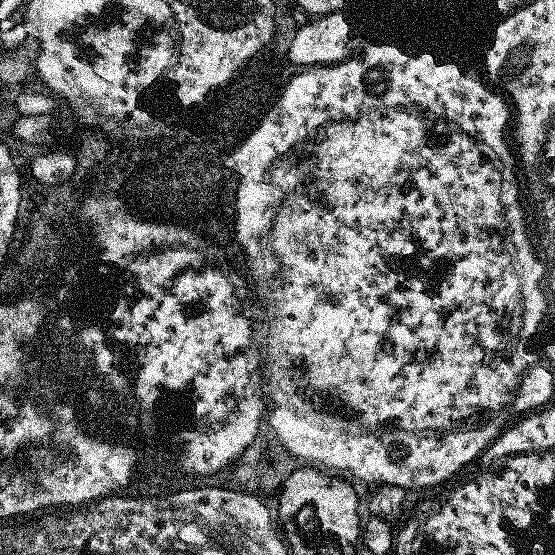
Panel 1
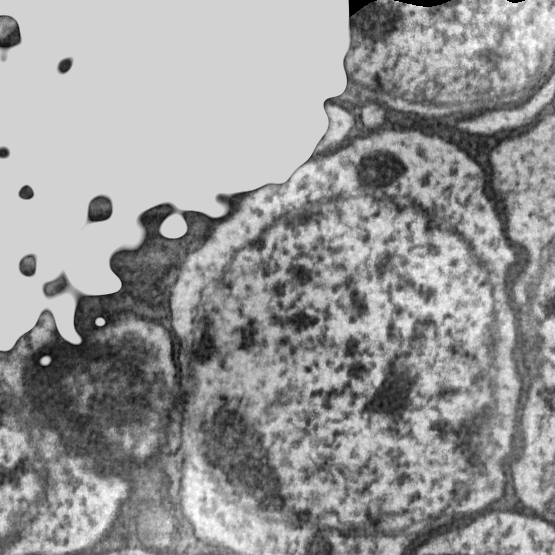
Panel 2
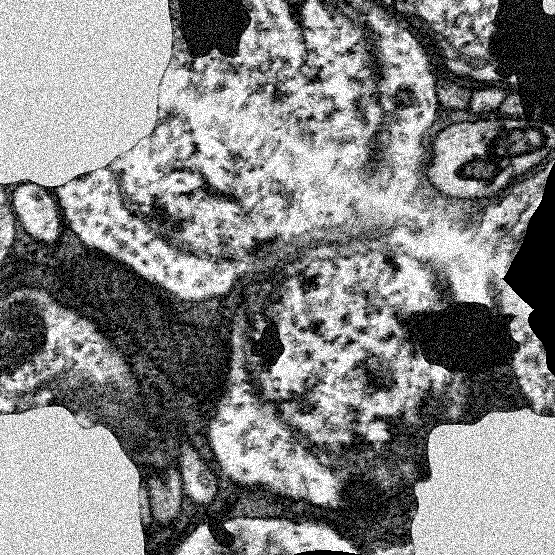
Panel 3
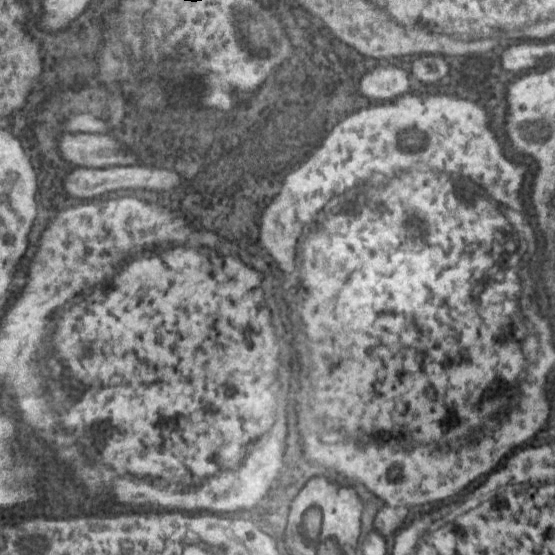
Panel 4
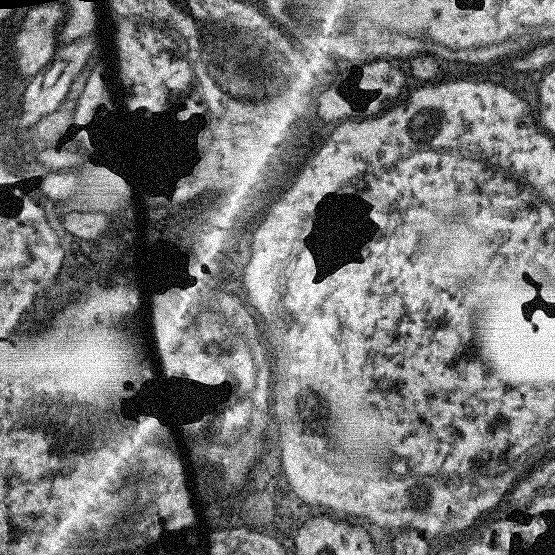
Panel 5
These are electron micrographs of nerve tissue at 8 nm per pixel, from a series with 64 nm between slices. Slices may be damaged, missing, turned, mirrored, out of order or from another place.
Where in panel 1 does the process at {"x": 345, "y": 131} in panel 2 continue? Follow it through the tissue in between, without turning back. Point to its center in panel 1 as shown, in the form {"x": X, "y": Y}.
{"x": 331, "y": 41}

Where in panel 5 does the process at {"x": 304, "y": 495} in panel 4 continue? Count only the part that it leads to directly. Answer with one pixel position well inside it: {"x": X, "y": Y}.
{"x": 352, "y": 545}

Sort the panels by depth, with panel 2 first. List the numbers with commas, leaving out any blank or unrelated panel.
2, 5, 1, 3, 4

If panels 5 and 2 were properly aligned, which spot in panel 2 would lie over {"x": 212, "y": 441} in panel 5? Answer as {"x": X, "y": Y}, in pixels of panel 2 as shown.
{"x": 120, "y": 457}

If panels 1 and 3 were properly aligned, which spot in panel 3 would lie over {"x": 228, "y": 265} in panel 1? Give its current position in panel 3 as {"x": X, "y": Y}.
{"x": 269, "y": 300}

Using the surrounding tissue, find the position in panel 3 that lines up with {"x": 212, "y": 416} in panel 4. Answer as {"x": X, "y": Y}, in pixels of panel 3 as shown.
{"x": 398, "y": 300}

